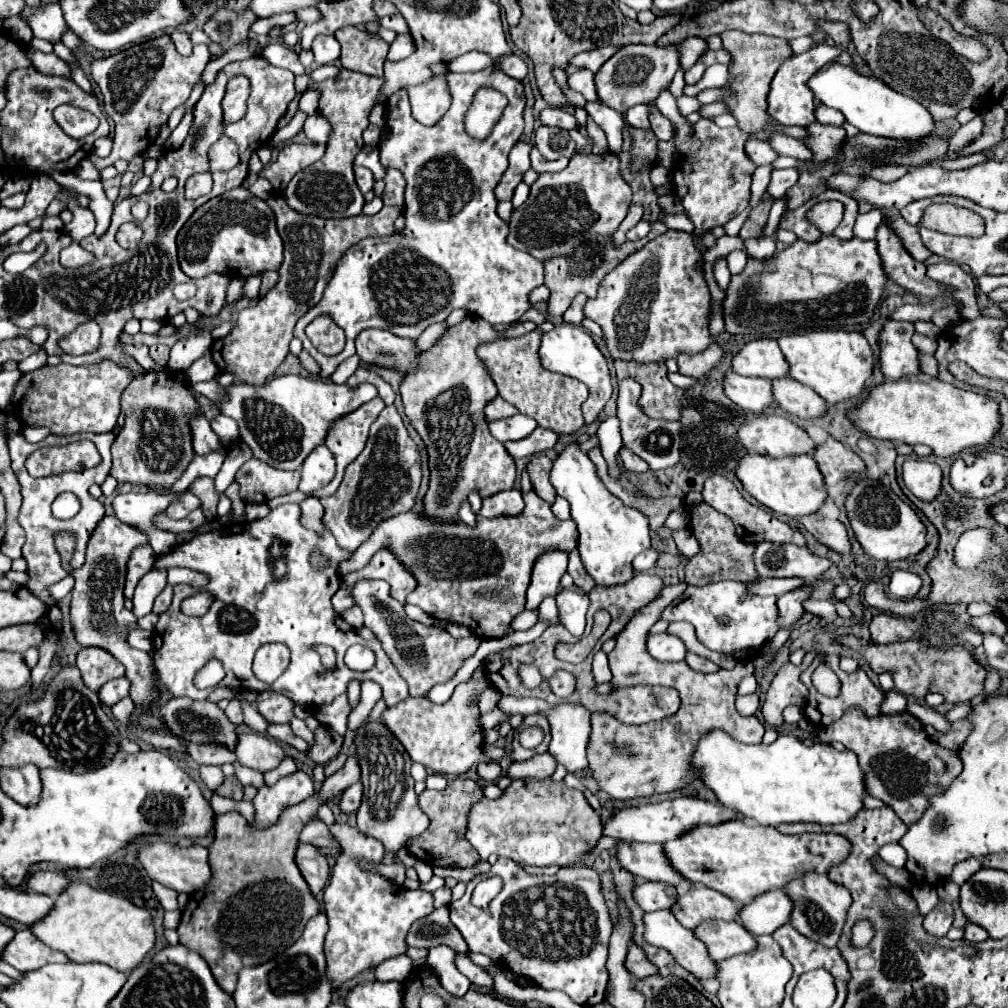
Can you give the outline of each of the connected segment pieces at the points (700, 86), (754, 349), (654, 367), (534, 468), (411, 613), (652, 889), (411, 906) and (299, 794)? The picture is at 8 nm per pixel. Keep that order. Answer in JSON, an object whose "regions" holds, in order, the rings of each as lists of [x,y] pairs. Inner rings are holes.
{"regions":[[[[717,63],[710,66],[696,84],[685,85],[683,94],[695,97],[704,89],[721,88],[730,83],[730,81],[732,81],[732,75],[730,75],[727,65]]],[[[768,337],[746,343],[732,359],[732,369],[738,375],[766,377],[766,379],[788,375],[788,363],[776,339],[768,339]]],[[[616,359],[614,367],[618,379],[634,377],[642,385],[640,409],[648,417],[668,421],[676,421],[680,417],[684,391],[668,381],[668,369],[664,362],[640,364]]],[[[544,453],[534,455],[528,461],[528,473],[530,473],[532,487],[546,503],[554,503],[554,499],[556,499],[556,489],[552,487],[550,479],[548,479],[550,469],[552,469],[552,459]]],[[[406,604],[404,606],[406,615],[414,621],[420,622],[425,626],[432,626],[434,624],[433,617],[430,617],[420,607]]],[[[644,881],[636,883],[632,889],[632,895],[636,903],[644,911],[658,911],[658,909],[670,909],[678,897],[674,885],[670,883],[656,883],[656,881]]],[[[342,823],[328,825],[328,831],[344,849],[344,855],[338,857],[332,869],[330,883],[322,895],[324,913],[330,925],[326,933],[326,943],[324,943],[328,979],[332,979],[332,989],[338,989],[342,983],[350,981],[354,975],[366,969],[374,969],[386,959],[402,955],[408,947],[404,939],[410,925],[416,919],[428,915],[434,907],[432,907],[432,895],[428,891],[424,889],[410,891],[390,883],[382,875],[364,873],[358,869],[354,861],[356,857],[362,857],[374,863],[380,863],[384,859],[386,851],[376,839],[360,833],[356,827],[342,825]]],[[[296,771],[292,777],[280,779],[274,787],[262,787],[258,795],[254,797],[256,807],[256,819],[254,825],[266,827],[270,823],[276,823],[284,807],[296,805],[316,793],[314,781],[308,773]]]]}

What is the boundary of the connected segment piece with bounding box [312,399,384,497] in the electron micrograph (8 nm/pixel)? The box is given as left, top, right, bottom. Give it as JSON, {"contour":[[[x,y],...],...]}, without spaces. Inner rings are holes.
{"contour":[[[372,399],[370,405],[358,407],[356,411],[352,411],[352,415],[344,415],[344,419],[336,419],[336,423],[332,423],[332,431],[328,431],[328,439],[324,439],[324,445],[332,451],[336,459],[336,475],[326,487],[314,491],[312,493],[314,497],[332,495],[338,489],[346,465],[352,463],[364,449],[368,429],[382,409],[384,409],[384,401]]]}

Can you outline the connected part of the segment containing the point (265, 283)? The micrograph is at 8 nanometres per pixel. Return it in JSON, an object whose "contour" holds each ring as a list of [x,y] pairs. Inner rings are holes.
{"contour":[[[264,271],[264,275],[262,275],[264,279],[262,279],[262,287],[260,287],[260,295],[264,295],[266,291],[270,291],[276,283],[278,283],[278,279],[280,279],[280,275],[278,275],[278,271]]]}

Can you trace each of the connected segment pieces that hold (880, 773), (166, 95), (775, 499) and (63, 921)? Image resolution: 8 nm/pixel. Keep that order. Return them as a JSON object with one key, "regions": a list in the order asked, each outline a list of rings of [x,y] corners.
{"regions":[[[[850,709],[840,721],[820,730],[818,740],[823,743],[840,741],[846,749],[854,751],[864,771],[864,785],[868,795],[894,807],[896,815],[908,825],[920,819],[928,807],[928,799],[942,793],[948,783],[962,771],[962,761],[956,751],[936,745],[922,723],[910,713],[896,713],[888,717],[864,717],[858,709]]],[[[168,35],[144,41],[106,59],[94,59],[90,63],[92,79],[102,89],[106,113],[110,113],[112,121],[116,123],[112,153],[106,159],[100,159],[98,155],[88,157],[96,165],[96,169],[104,169],[118,159],[130,161],[132,157],[138,157],[146,149],[146,145],[154,143],[158,127],[168,121],[172,109],[182,105],[190,97],[190,91],[194,83],[200,79],[208,59],[208,47],[202,43],[194,45],[192,55],[178,55]]],[[[746,455],[736,465],[736,475],[742,481],[744,489],[764,507],[772,509],[778,515],[800,517],[816,513],[826,499],[822,473],[818,471],[816,461],[810,455],[788,455],[784,459],[772,459],[768,455]]],[[[72,881],[54,899],[54,903],[56,907],[52,907],[52,911],[48,911],[40,923],[32,923],[30,931],[48,947],[62,951],[70,961],[100,961],[116,971],[128,973],[138,967],[144,955],[154,947],[150,913],[124,897],[92,889],[82,881]]]]}

